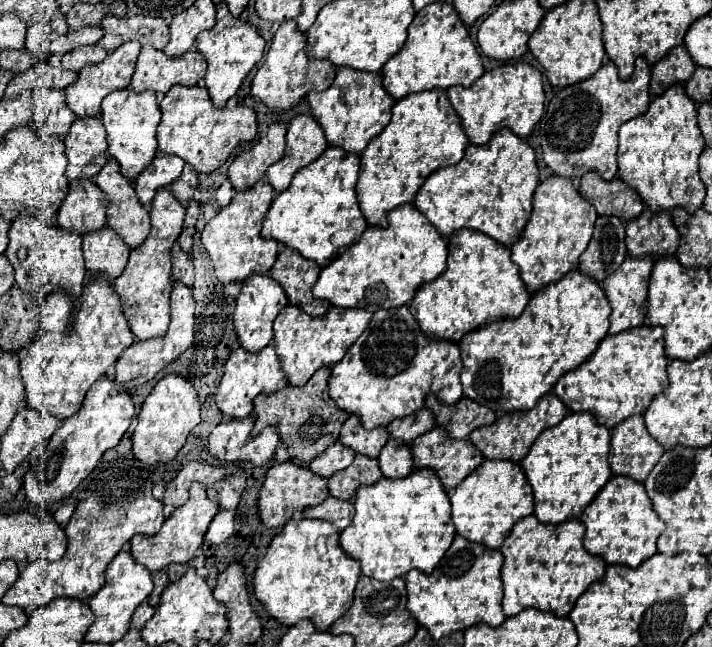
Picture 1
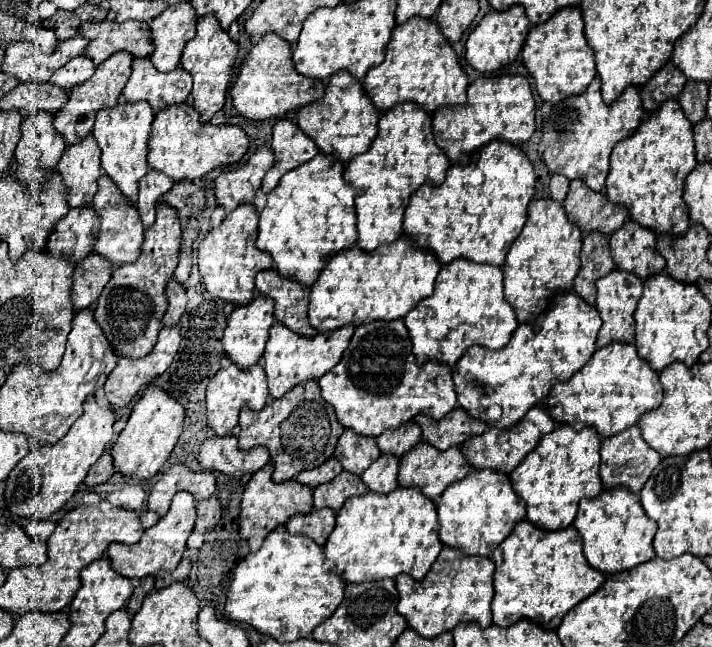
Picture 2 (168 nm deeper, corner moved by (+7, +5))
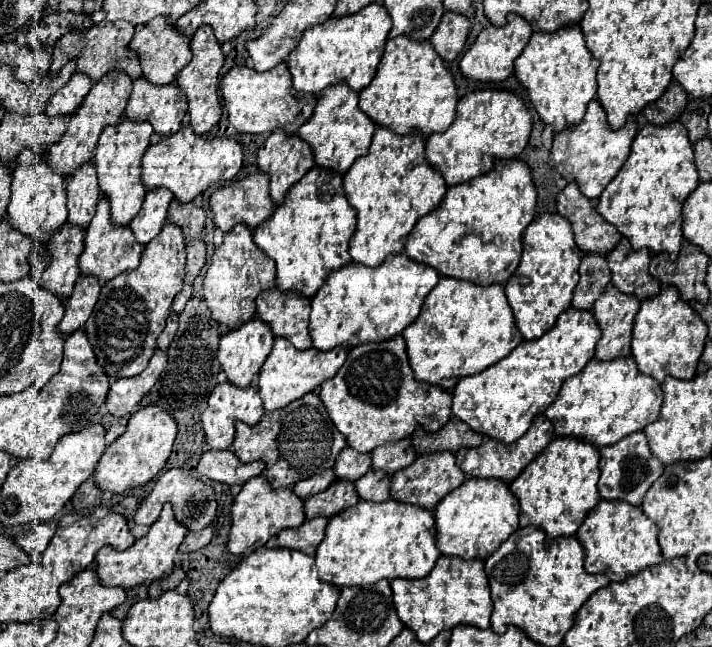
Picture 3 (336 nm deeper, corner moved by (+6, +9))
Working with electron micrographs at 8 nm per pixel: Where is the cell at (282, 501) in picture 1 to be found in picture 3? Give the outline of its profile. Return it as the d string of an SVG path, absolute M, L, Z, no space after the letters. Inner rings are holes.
M264 475L252 477L244 483L242 491L236 495L232 505L232 529L230 529L230 541L228 551L232 555L248 555L254 549L266 545L266 541L280 533L286 527L298 527L306 519L304 515L304 501L294 493L292 487L274 489Z

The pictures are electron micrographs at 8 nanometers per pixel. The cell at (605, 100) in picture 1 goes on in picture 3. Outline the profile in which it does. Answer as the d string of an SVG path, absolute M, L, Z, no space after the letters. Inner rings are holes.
M594 99L588 103L586 113L578 125L570 125L554 135L550 153L556 163L558 173L566 177L568 181L576 181L586 197L596 199L600 197L604 187L612 181L612 177L618 173L618 169L624 165L630 153L630 145L636 137L636 131L638 131L638 121L634 115L628 117L622 129L612 131L612 127L608 125L604 107Z

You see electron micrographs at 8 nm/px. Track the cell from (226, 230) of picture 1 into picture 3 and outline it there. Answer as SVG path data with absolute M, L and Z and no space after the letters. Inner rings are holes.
M234 225L234 229L224 235L222 245L214 251L212 263L204 275L204 299L212 317L228 329L236 329L236 325L242 325L256 315L256 297L270 287L274 287L274 261L258 251L248 225Z

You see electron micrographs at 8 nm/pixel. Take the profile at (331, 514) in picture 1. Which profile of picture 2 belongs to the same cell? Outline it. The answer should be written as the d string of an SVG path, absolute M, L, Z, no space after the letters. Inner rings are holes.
M315 509L307 515L295 515L287 521L285 525L287 533L305 533L305 537L313 537L313 541L317 541L317 545L325 545L327 537L331 535L331 531L335 529L335 511L331 509Z

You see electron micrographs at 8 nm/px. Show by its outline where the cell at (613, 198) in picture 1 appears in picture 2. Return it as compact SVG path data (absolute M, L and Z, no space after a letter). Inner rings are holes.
M581 179L571 181L563 207L569 215L569 221L579 225L583 233L601 231L611 235L621 229L629 217L625 207L609 203L603 193L593 193Z

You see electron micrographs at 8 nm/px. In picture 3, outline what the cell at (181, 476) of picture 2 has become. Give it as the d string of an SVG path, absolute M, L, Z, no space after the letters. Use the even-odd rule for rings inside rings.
M168 469L156 481L152 493L140 503L140 509L136 511L134 521L140 523L140 525L152 525L160 517L160 511L162 511L164 503L172 503L178 521L184 523L192 531L198 531L198 529L204 529L206 525L210 525L214 515L216 515L216 507L218 507L216 499L214 499L212 485L208 485L208 483L204 483L200 479L194 479L186 469Z

